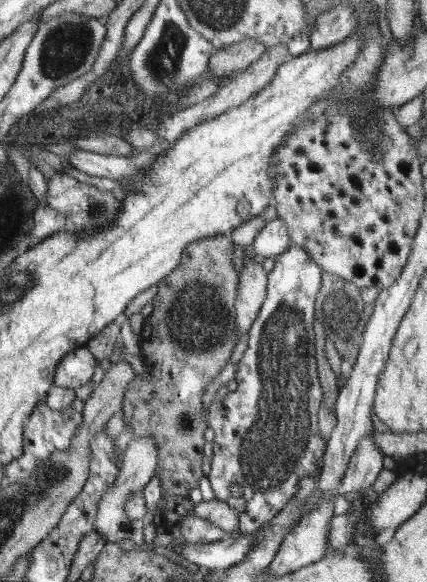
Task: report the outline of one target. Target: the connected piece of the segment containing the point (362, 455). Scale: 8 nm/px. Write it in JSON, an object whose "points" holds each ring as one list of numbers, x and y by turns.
{"points":[[376,431,367,433,357,448,354,449,348,469,341,479,341,485,337,487,337,497,349,493,349,491,371,492,371,487,377,479,377,475,384,467,385,454,377,444,375,444,374,434]]}

